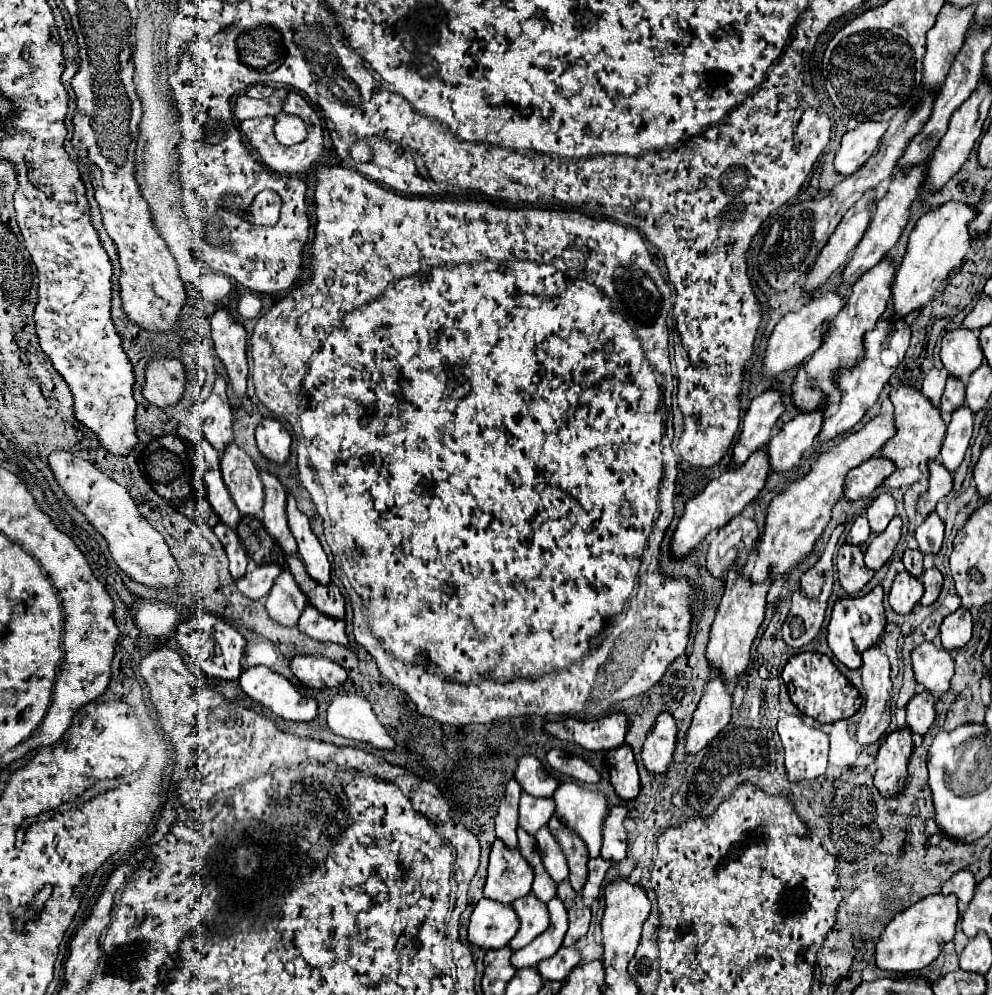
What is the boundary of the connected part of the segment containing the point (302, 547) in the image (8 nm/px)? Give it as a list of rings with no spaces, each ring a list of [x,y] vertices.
[[[288,495],[288,525],[290,531],[298,543],[298,555],[306,565],[306,571],[314,581],[320,585],[330,585],[330,563],[328,557],[318,541],[318,537],[312,533],[308,517],[296,507],[296,501],[292,495]]]

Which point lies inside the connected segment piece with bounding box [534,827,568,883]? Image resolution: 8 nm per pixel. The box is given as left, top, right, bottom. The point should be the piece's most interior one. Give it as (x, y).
(552, 857)

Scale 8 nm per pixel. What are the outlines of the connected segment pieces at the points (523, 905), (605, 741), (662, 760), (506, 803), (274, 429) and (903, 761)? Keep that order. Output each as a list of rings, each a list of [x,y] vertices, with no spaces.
[[[532,893],[522,897],[522,899],[516,899],[512,903],[512,909],[516,911],[516,915],[520,919],[520,929],[512,937],[508,947],[512,951],[518,951],[518,949],[526,947],[530,941],[534,941],[548,927],[550,919],[548,919],[546,905],[538,903],[538,899],[534,899]]]
[[[616,713],[594,721],[550,721],[544,725],[544,731],[556,739],[576,743],[586,751],[608,751],[624,743],[626,727],[626,717],[622,713]]]
[[[660,713],[642,747],[642,761],[648,771],[664,773],[668,769],[676,745],[676,733],[674,717],[670,713]]]
[[[512,779],[506,787],[506,795],[498,807],[496,815],[496,837],[510,849],[516,847],[516,829],[518,829],[518,801],[520,801],[520,785]]]
[[[264,419],[258,427],[256,427],[256,441],[258,441],[258,449],[260,453],[276,463],[276,465],[284,465],[290,459],[290,445],[292,445],[292,437],[290,433],[282,427],[280,421],[276,419]]]
[[[908,727],[892,731],[880,745],[880,751],[876,755],[874,785],[884,797],[892,797],[902,791],[912,747],[912,733]]]

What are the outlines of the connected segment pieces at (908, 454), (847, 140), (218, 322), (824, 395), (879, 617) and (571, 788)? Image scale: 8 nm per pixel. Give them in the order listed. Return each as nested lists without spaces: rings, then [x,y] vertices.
[[[914,387],[894,389],[890,393],[890,401],[894,403],[896,435],[882,447],[882,455],[896,463],[896,471],[884,481],[884,485],[890,489],[906,489],[912,483],[930,477],[928,463],[936,461],[940,455],[940,447],[946,435],[946,423],[942,421],[938,409]]]
[[[858,123],[856,129],[846,131],[840,149],[836,151],[836,171],[840,175],[856,173],[878,149],[886,127],[888,123]]]
[[[218,309],[212,317],[212,341],[216,355],[222,359],[232,389],[238,397],[246,397],[248,359],[246,359],[246,331],[240,321],[230,317],[226,309]]]
[[[884,259],[870,271],[866,271],[856,285],[852,287],[852,295],[848,297],[842,311],[836,315],[836,319],[830,323],[822,347],[804,363],[798,367],[798,373],[792,383],[792,403],[798,411],[820,411],[838,407],[842,401],[842,391],[838,387],[838,373],[854,369],[864,359],[864,335],[878,323],[882,313],[888,307],[890,301],[890,287],[894,279],[894,265]]]
[[[882,585],[874,587],[870,593],[862,597],[846,597],[846,599],[836,599],[834,609],[832,609],[832,619],[828,625],[828,645],[834,651],[834,655],[850,669],[858,669],[862,665],[862,651],[876,643],[880,633],[884,631],[886,619],[884,619],[884,605],[882,605]]]
[[[568,781],[554,791],[552,799],[556,801],[558,819],[584,841],[588,857],[600,857],[602,823],[608,813],[606,797],[576,781]]]

